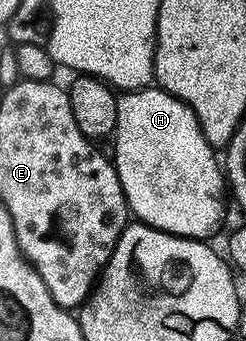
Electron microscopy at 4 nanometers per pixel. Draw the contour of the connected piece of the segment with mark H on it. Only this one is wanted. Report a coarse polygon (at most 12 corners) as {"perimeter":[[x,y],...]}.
{"perimeter":[[120,94],[113,164],[132,216],[208,240],[216,150],[185,102]]}

